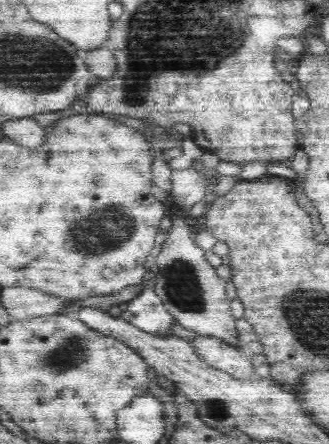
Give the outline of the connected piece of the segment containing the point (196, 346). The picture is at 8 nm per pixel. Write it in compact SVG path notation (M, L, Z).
M198 335L189 343L201 361L232 379L249 380L254 373L249 354L240 353L235 347L230 347L219 339Z

